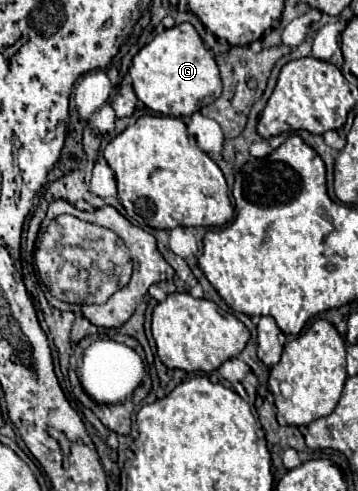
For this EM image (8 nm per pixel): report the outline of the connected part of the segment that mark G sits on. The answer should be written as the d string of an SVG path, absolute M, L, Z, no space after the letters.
M190 22L164 30L144 46L132 60L130 78L138 100L166 116L190 116L214 102L222 92L218 66Z

